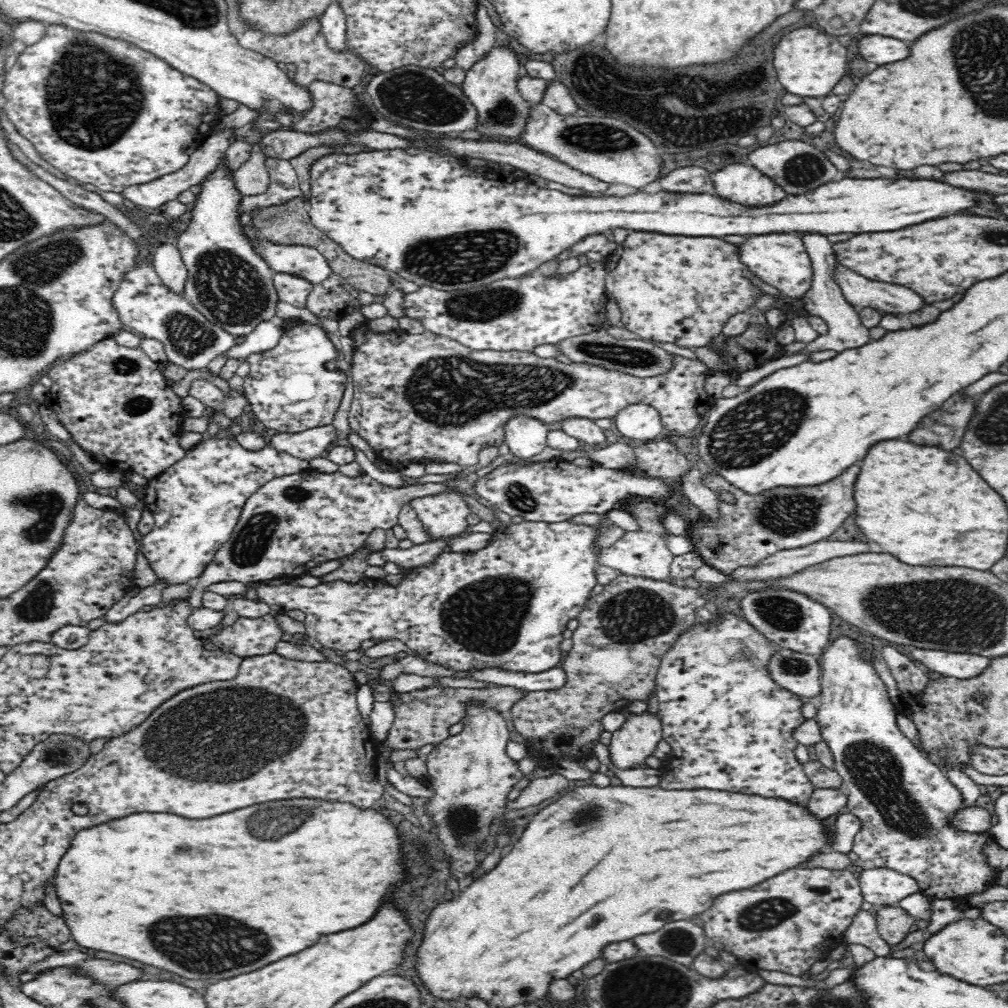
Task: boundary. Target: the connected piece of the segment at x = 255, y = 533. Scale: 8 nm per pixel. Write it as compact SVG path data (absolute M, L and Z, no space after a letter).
M308 468L296 474L272 478L247 498L230 538L216 551L214 558L204 568L202 576L193 582L188 601L194 608L202 607L202 593L214 582L238 580L252 584L266 579L300 577L308 573L310 568L320 566L322 562L341 559L360 549L374 528L386 530L396 526L398 512L413 498L440 491L451 490L445 488L442 483L434 482L394 487L382 484L366 474L349 477L339 470L334 473L322 473Z

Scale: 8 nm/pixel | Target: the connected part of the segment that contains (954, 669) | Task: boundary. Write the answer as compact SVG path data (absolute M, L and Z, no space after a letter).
M912 648L910 652L912 658L920 660L933 673L957 680L978 677L987 668L992 659L988 656L952 653L944 650Z

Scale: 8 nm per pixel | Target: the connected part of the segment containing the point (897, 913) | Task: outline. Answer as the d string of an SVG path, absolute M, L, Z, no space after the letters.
M895 905L878 907L875 917L879 935L892 947L901 944L913 924L912 916Z

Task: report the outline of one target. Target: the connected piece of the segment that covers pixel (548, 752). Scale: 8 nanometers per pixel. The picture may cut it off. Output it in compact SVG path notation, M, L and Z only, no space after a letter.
M619 575L604 589L587 599L580 610L578 627L573 631L572 648L562 662L566 671L567 682L558 690L539 690L527 692L509 710L516 732L526 739L528 758L539 762L539 766L556 771L566 758L572 758L583 766L599 741L603 729L601 718L612 711L624 710L633 700L646 702L650 692L655 690L657 670L662 656L676 642L684 630L696 624L694 608L704 606L704 595L698 590L678 587L669 580L659 581L641 576Z

